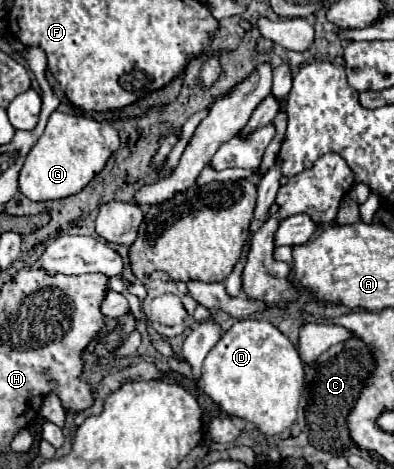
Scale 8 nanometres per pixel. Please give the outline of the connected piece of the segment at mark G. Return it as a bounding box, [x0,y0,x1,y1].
[19,112,119,202]

